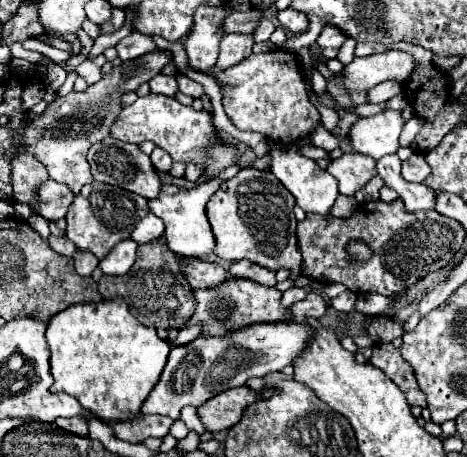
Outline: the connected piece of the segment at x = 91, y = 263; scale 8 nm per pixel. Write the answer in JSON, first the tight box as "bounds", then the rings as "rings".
{"bounds":[72,250,98,276],"rings":[[[76,250],[76,254],[72,258],[74,258],[76,272],[80,276],[90,276],[92,270],[98,266],[98,258],[92,252],[86,252],[86,250]]]}

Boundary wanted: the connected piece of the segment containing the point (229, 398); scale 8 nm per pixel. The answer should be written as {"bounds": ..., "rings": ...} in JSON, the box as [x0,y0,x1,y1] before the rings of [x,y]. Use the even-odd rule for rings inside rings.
{"bounds":[198,386,258,434],"rings":[[[248,386],[232,388],[226,392],[220,392],[212,400],[204,402],[198,408],[198,416],[204,424],[204,428],[212,434],[220,432],[220,430],[228,430],[240,420],[244,408],[248,408],[256,398],[258,398],[258,392],[250,390]]]}

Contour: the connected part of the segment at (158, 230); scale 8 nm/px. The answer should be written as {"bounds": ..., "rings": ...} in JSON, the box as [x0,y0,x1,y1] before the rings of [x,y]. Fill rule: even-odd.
{"bounds":[130,214,164,244],"rings":[[[146,214],[132,230],[130,238],[136,242],[136,244],[144,244],[144,242],[150,242],[150,240],[156,240],[162,236],[164,228],[162,228],[162,220],[152,216],[152,214]]]}

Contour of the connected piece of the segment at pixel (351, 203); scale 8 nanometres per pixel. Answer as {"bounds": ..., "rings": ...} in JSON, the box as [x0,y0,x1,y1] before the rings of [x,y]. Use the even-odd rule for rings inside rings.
{"bounds":[330,196,356,218],"rings":[[[338,196],[334,206],[330,208],[330,216],[336,216],[336,218],[346,218],[346,216],[352,216],[352,212],[356,210],[356,200],[352,196]]]}

